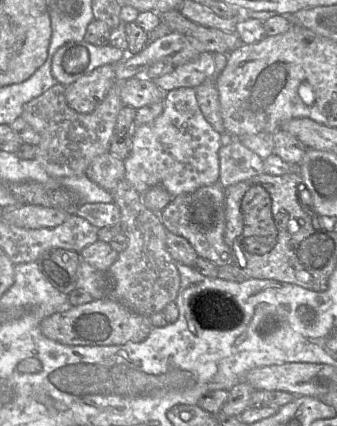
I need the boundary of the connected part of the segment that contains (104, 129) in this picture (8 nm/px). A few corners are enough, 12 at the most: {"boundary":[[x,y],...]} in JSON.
{"boundary":[[116,82],[88,114],[60,83],[24,105],[51,177],[83,175],[109,152],[124,106]]}

